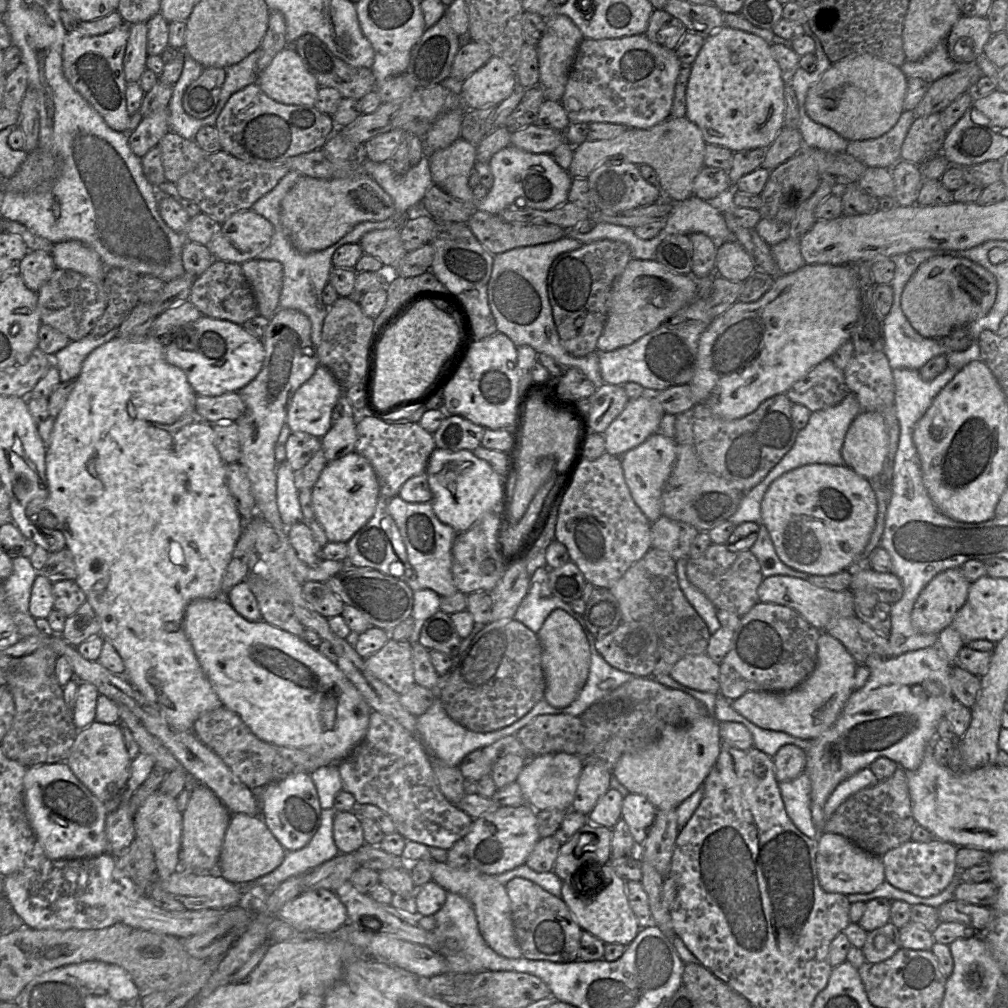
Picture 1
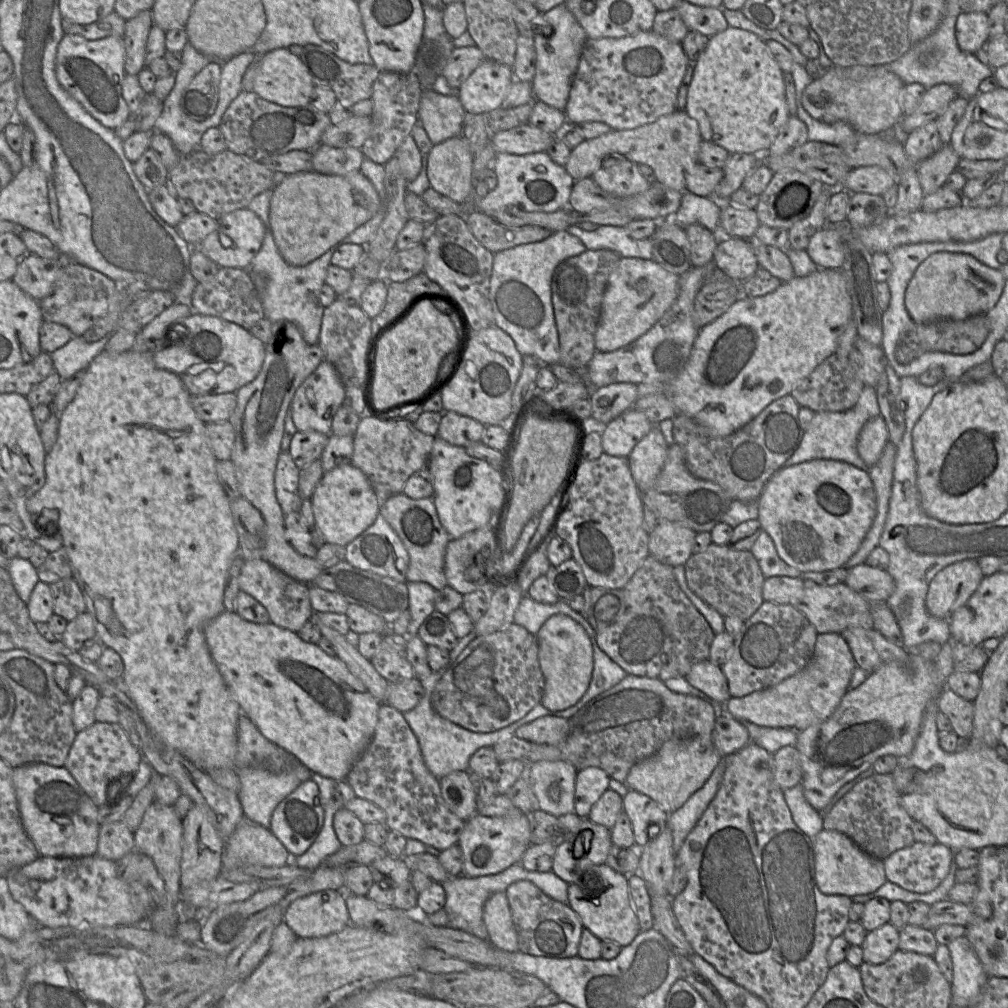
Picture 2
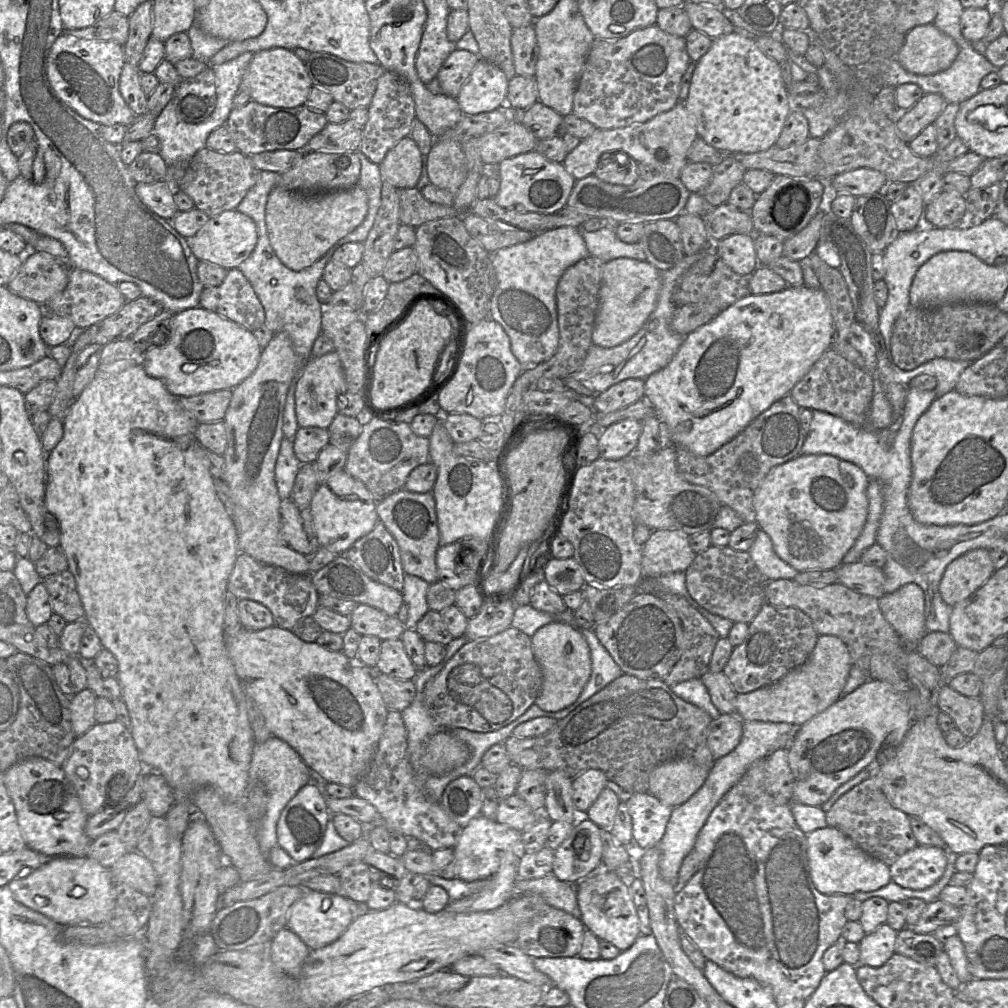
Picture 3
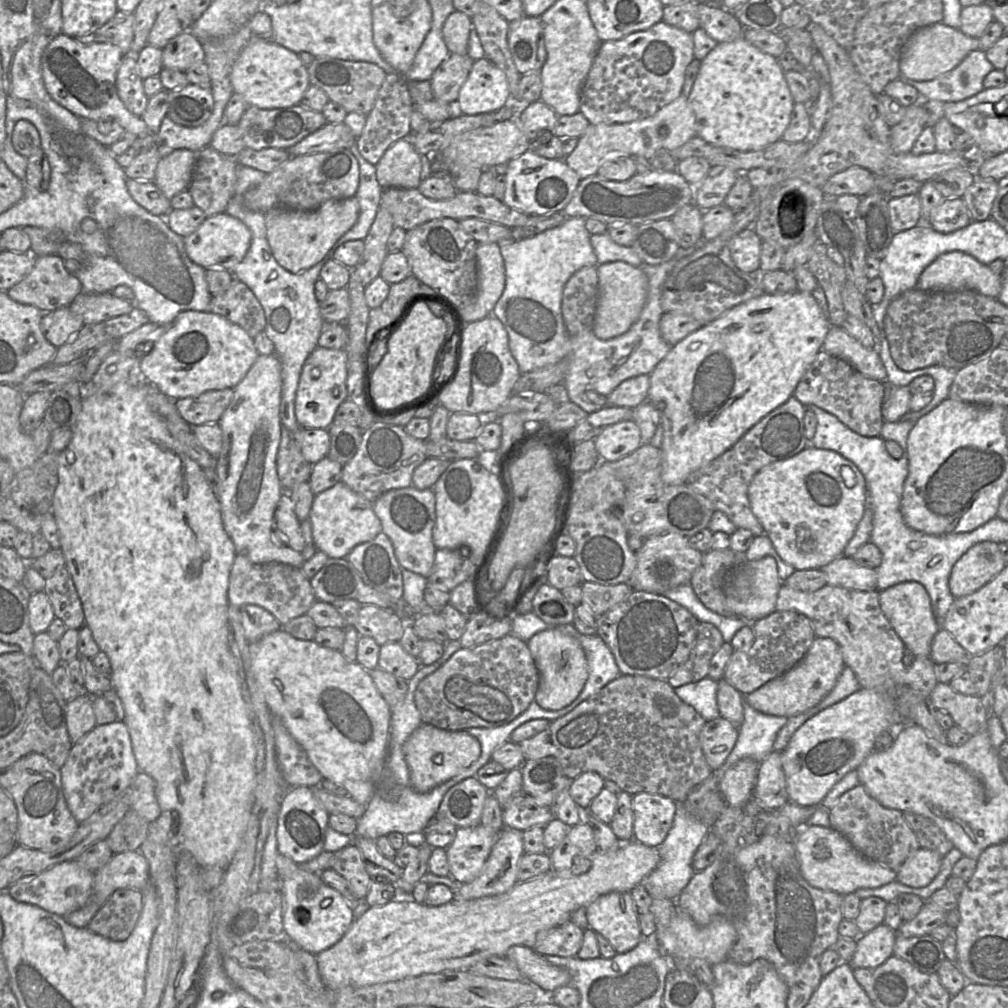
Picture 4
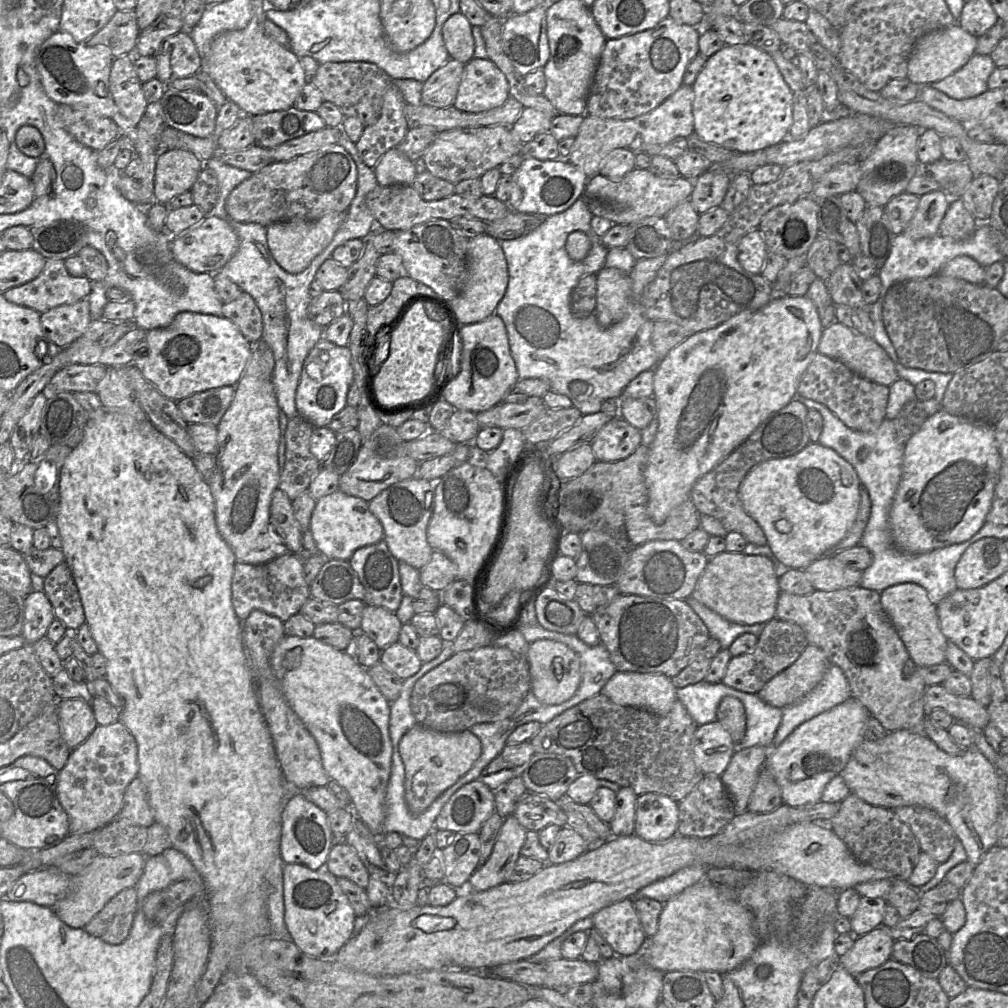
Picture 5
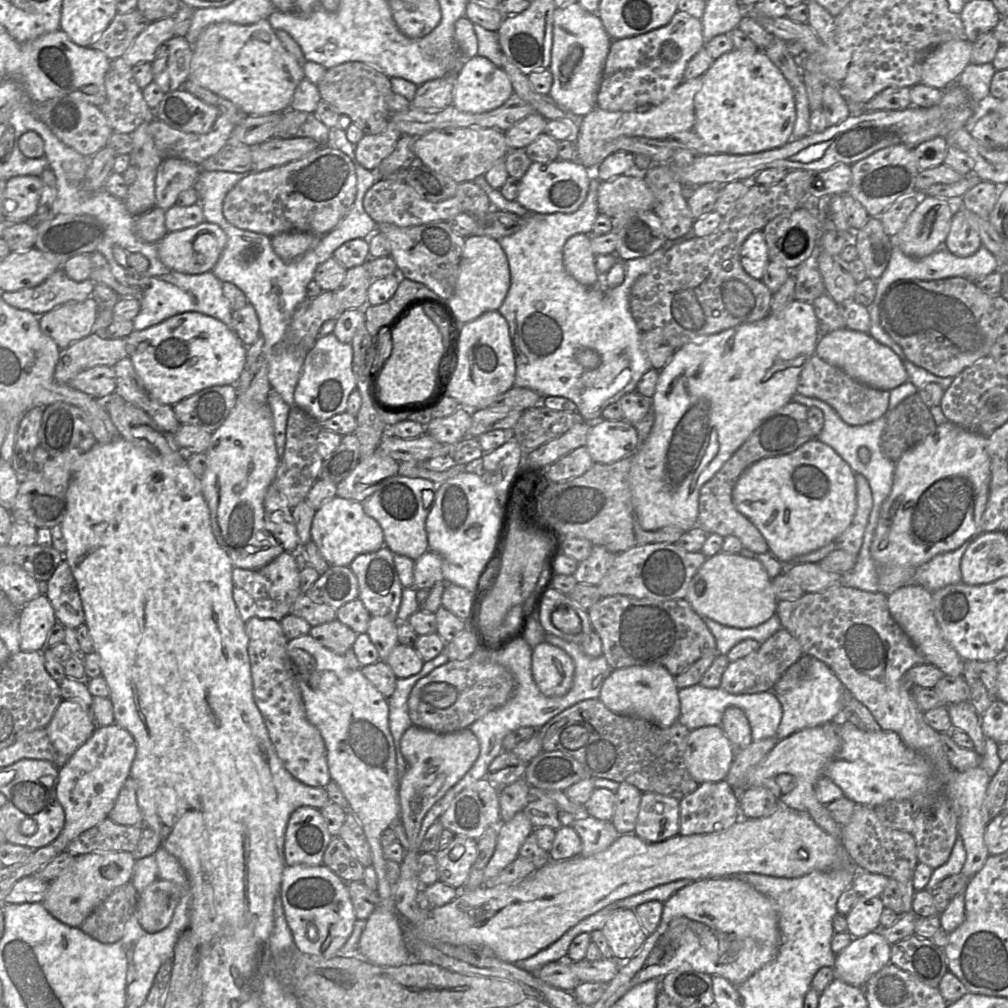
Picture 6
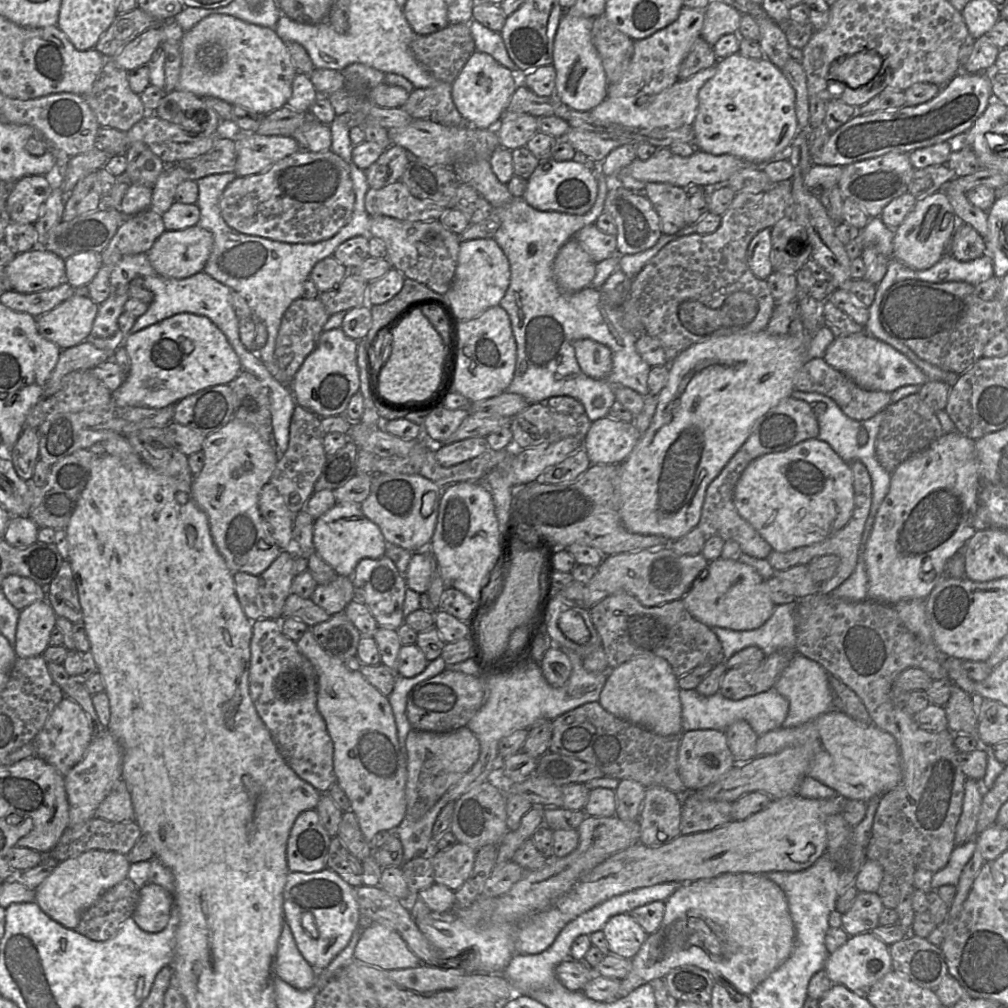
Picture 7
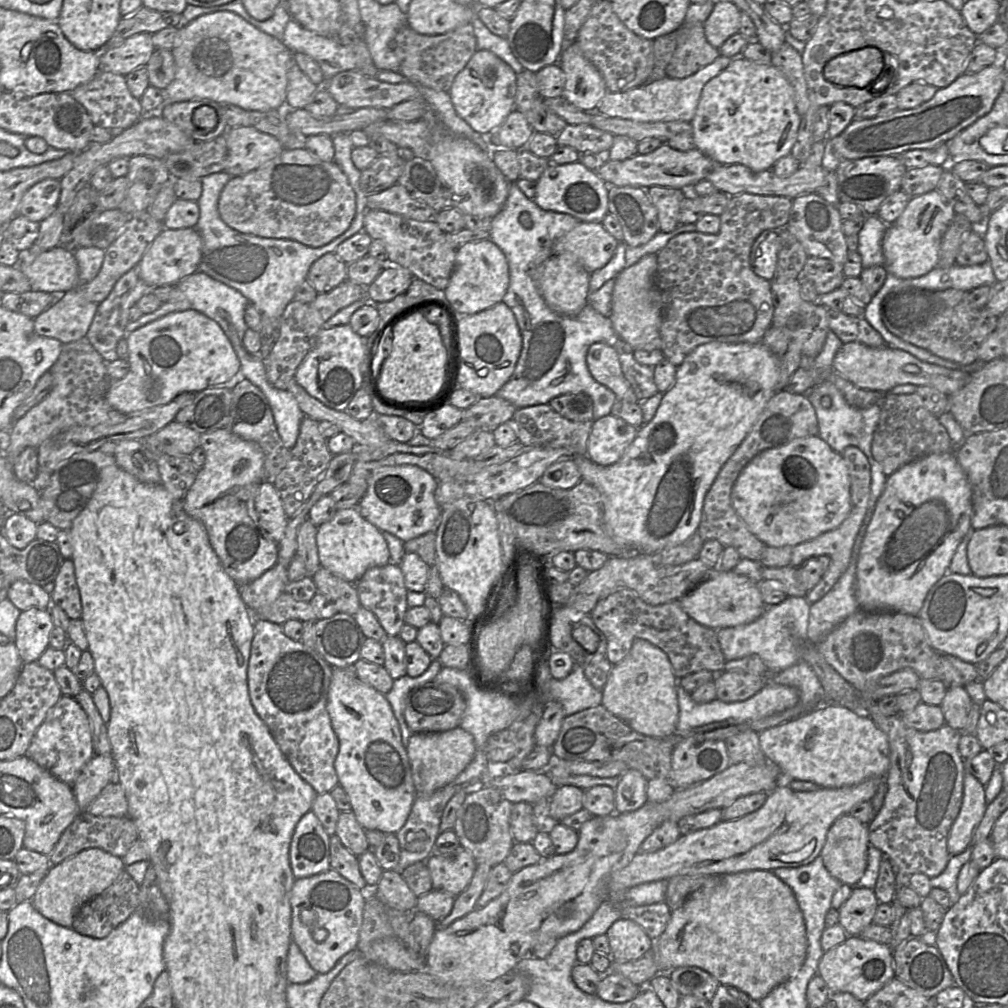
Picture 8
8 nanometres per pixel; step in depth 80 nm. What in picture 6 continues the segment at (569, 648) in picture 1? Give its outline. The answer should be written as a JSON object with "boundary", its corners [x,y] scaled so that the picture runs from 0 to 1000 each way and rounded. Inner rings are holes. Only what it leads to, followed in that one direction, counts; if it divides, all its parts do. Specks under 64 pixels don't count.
{"boundary":[[[542,636],[528,644],[528,670],[535,685],[544,691],[559,690],[566,684],[570,659],[557,643]]]}

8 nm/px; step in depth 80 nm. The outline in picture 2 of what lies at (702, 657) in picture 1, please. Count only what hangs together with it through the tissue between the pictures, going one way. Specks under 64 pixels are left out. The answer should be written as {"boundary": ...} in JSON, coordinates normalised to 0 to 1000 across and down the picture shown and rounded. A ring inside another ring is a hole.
{"boundary":[[[703,654],[689,659],[679,673],[688,683],[716,699],[719,699],[725,692],[716,663],[707,659]]]}

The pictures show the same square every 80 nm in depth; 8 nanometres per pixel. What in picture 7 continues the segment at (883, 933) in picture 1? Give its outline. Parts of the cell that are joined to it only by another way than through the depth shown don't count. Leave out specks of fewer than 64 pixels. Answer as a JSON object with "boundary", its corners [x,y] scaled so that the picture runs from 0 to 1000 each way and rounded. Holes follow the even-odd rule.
{"boundary":[[[865,925],[843,929],[837,938],[822,946],[817,962],[826,976],[837,977],[841,981],[855,985],[860,989],[860,983],[886,962],[883,938]]]}

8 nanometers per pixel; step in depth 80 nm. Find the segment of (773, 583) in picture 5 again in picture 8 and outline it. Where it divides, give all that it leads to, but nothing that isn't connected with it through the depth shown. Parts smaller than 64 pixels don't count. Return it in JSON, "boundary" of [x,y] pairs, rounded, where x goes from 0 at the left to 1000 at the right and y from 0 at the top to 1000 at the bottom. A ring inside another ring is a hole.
{"boundary":[[[712,563],[703,569],[703,573],[693,577],[680,588],[674,594],[674,598],[688,615],[709,625],[745,618],[753,613],[760,603],[749,577],[741,571]]]}

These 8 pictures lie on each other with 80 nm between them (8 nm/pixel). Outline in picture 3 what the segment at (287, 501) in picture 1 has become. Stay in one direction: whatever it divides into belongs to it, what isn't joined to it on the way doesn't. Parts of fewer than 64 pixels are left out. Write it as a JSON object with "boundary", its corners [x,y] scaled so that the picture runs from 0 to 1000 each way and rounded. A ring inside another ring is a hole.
{"boundary":[[[281,434],[273,461],[273,478],[279,496],[289,494],[290,484],[299,463],[291,445],[291,436]]]}

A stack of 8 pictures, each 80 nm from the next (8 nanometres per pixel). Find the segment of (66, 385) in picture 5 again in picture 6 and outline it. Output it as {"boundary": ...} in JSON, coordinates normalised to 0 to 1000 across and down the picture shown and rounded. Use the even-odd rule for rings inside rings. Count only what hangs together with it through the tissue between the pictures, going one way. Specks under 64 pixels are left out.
{"boundary":[[[94,363],[71,375],[67,382],[95,396],[108,393],[115,387],[115,370],[112,364]]]}

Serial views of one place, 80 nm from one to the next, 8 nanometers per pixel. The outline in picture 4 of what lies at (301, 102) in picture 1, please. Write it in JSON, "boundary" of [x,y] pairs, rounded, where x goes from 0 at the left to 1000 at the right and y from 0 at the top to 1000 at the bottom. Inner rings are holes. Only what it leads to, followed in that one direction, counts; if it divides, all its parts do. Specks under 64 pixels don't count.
{"boundary":[[[254,36],[250,37],[232,62],[228,80],[232,92],[240,94],[246,105],[257,108],[294,105],[308,85],[306,68],[296,54]]]}

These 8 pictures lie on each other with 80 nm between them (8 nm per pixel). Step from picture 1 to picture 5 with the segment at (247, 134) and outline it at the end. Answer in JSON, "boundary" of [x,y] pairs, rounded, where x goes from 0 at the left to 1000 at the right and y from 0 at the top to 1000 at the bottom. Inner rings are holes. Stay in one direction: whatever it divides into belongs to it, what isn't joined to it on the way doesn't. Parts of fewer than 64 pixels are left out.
{"boundary":[[[292,105],[279,110],[250,116],[254,144],[273,147],[323,125],[314,111],[300,110]]]}

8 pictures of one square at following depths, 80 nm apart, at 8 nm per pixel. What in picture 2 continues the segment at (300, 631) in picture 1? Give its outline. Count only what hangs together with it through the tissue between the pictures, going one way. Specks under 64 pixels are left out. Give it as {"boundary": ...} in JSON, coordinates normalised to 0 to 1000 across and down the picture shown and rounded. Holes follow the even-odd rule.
{"boundary":[[[261,555],[242,556],[237,570],[237,584],[252,592],[267,608],[268,617],[295,628],[312,608],[307,593],[307,580],[299,578]]]}

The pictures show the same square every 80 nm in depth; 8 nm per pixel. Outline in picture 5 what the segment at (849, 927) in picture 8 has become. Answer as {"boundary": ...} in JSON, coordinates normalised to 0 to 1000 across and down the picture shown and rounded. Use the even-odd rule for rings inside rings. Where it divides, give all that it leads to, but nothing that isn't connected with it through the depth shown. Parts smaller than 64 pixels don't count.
{"boundary":[[[854,889],[849,905],[843,910],[844,926],[853,930],[875,919],[879,898],[876,891]]]}

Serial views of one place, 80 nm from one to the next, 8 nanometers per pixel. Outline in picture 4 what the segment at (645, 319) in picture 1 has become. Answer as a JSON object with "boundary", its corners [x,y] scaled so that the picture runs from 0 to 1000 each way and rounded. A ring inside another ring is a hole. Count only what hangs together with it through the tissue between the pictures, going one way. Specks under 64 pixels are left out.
{"boundary":[[[618,259],[592,263],[593,299],[587,329],[596,337],[620,330],[634,315],[643,292],[643,277],[634,266]]]}

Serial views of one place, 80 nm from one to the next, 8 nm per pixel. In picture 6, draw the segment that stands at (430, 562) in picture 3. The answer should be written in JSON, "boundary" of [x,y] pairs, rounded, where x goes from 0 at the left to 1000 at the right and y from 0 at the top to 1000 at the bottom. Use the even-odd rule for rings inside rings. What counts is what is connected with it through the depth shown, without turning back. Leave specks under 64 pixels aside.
{"boundary":[[[393,470],[382,475],[371,489],[358,498],[362,509],[378,522],[381,542],[391,550],[413,556],[426,546],[422,519],[435,482],[422,474]]]}

